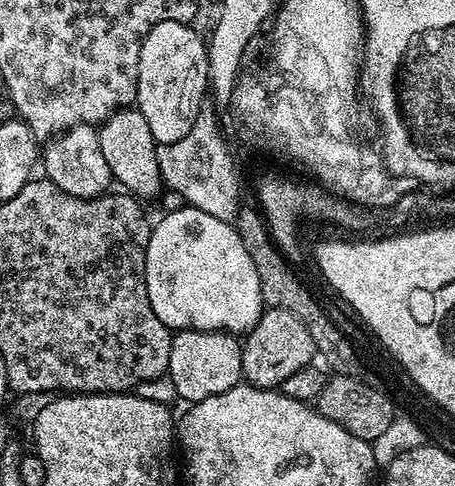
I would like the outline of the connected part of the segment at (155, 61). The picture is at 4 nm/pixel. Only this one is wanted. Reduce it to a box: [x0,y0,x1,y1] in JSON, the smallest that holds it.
[134,22,209,145]

